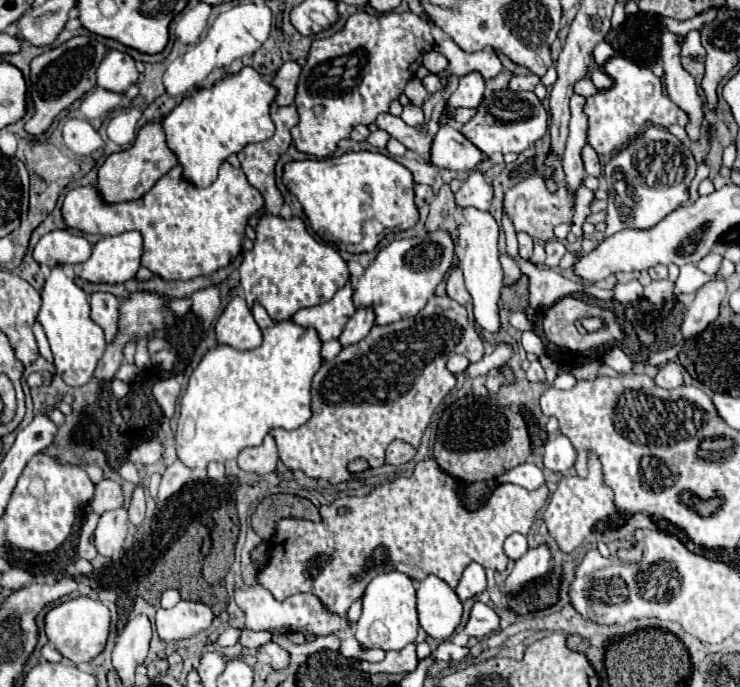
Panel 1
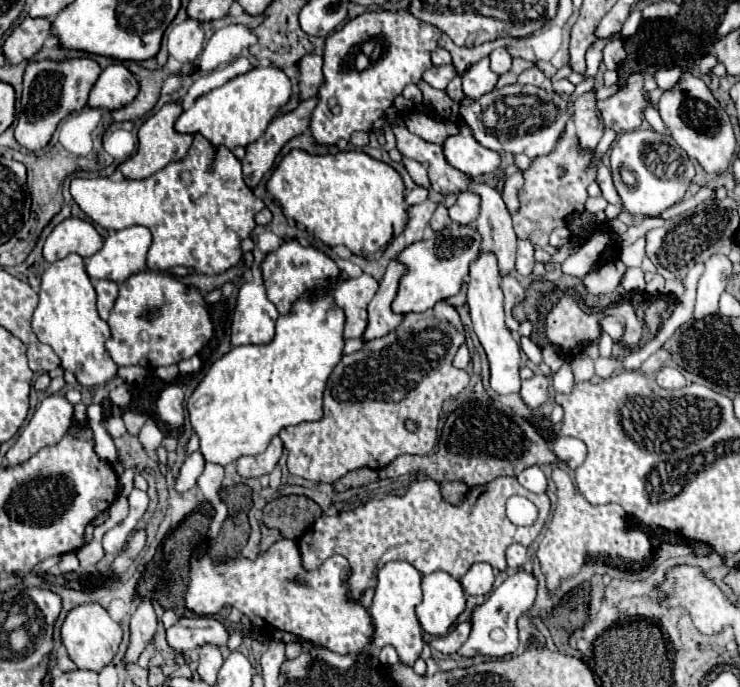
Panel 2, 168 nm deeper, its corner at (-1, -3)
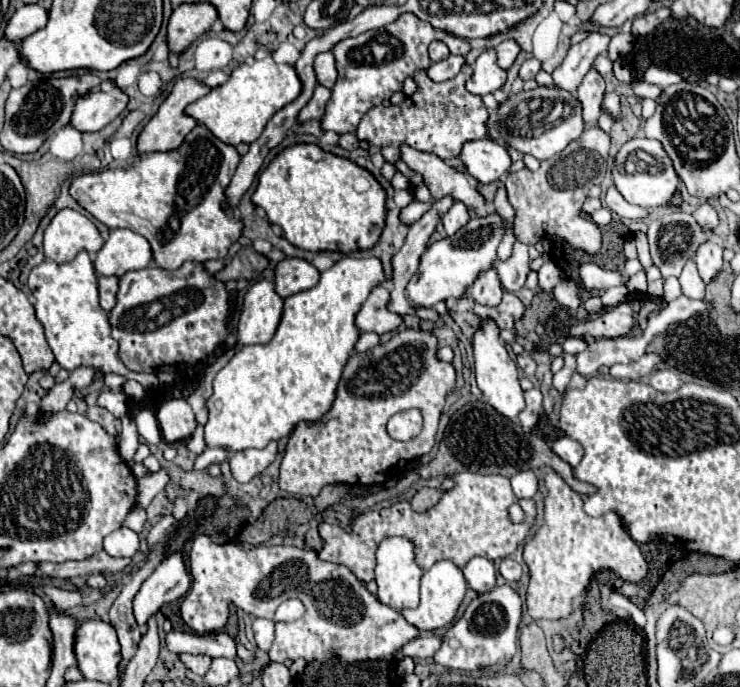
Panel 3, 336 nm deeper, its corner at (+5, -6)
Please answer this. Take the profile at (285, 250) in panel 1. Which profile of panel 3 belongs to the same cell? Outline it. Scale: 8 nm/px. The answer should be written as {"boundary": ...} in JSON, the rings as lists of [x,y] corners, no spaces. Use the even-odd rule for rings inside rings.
{"boundary":[[[287,257],[275,269],[275,289],[285,299],[293,293],[315,287],[319,281],[319,275],[321,273],[311,263],[303,259]]]}

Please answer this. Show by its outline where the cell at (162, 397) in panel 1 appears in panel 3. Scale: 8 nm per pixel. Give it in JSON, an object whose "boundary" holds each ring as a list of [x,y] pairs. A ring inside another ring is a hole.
{"boundary":[[[185,399],[165,401],[157,411],[157,419],[159,419],[165,441],[169,443],[183,441],[191,437],[191,433],[197,429],[195,413]]]}

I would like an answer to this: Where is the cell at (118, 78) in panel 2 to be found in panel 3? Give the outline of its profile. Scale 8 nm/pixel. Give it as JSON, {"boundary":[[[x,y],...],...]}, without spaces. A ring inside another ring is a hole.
{"boundary":[[[103,81],[81,97],[71,115],[71,125],[81,133],[95,133],[109,125],[125,107],[127,95],[111,81]]]}

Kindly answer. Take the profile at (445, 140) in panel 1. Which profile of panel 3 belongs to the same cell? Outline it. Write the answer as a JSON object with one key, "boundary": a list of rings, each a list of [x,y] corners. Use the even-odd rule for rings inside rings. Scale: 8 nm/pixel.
{"boundary":[[[491,139],[465,143],[459,159],[465,161],[467,173],[473,175],[479,183],[493,183],[501,175],[507,175],[511,167],[509,151]]]}

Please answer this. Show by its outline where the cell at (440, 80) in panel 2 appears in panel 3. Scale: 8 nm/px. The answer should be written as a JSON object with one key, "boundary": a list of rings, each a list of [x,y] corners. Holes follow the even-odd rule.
{"boundary":[[[449,55],[447,59],[443,59],[439,63],[431,63],[431,67],[427,69],[427,73],[429,73],[429,77],[433,81],[447,81],[447,79],[453,79],[459,73],[459,69],[461,69],[463,63],[465,63],[465,57],[461,57],[461,55]]]}

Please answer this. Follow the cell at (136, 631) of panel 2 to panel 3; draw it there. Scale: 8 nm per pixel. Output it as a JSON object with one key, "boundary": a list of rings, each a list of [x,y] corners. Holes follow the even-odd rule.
{"boundary":[[[181,551],[169,553],[159,567],[145,579],[141,591],[133,601],[135,619],[139,625],[147,623],[147,619],[159,611],[161,605],[169,601],[177,601],[189,591],[191,579],[185,567],[185,559]]]}

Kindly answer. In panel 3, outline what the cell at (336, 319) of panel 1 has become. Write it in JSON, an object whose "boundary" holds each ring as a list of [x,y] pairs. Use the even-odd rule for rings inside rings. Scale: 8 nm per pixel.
{"boundary":[[[377,285],[377,289],[373,289],[373,293],[367,297],[365,305],[357,313],[357,327],[361,329],[361,333],[375,331],[383,335],[403,325],[403,317],[387,309],[389,301],[391,301],[391,291],[385,285]]]}

